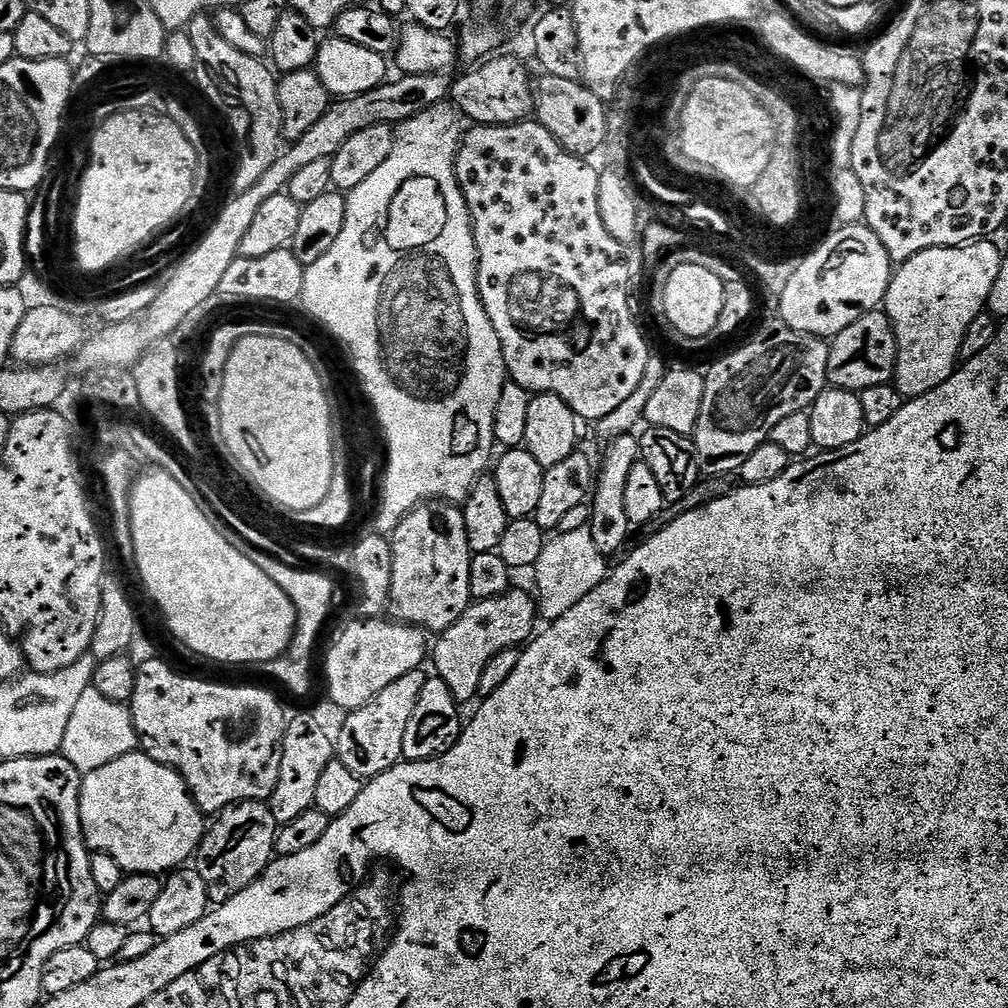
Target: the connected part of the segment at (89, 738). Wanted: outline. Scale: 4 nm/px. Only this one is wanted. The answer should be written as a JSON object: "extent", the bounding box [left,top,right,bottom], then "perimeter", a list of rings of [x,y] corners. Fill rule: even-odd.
{"extent":[60,688,138,774],"perimeter":[[[96,688],[85,690],[66,725],[66,738],[62,738],[60,747],[70,766],[74,766],[74,770],[81,774],[102,770],[102,766],[110,766],[110,762],[137,751],[137,748],[138,737],[131,707],[110,702],[110,698],[102,698]]]}

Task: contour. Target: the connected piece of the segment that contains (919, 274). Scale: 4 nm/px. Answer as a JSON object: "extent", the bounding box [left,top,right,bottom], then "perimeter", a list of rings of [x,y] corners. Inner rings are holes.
{"extent":[882,238,1002,398],"perimeter":[[[985,238],[959,248],[922,250],[922,254],[903,261],[893,271],[882,308],[890,318],[898,346],[894,383],[905,398],[942,386],[956,371],[962,337],[970,322],[985,311],[990,286],[998,278],[1002,253],[992,242]]]}

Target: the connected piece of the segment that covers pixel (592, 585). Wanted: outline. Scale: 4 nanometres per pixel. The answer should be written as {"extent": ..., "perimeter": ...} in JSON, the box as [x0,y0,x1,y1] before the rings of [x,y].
{"extent":[534,528,610,622],"perimeter":[[[582,528],[570,533],[559,533],[552,540],[545,543],[538,562],[534,565],[536,572],[536,592],[534,599],[538,605],[538,612],[545,621],[551,622],[562,618],[573,606],[578,606],[590,590],[594,590],[608,576],[610,571],[609,561],[598,550],[594,542],[594,534]]]}

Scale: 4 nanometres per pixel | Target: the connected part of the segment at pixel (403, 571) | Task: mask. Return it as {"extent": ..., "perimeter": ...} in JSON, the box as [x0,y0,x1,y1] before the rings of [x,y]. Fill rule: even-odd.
{"extent":[387,500,474,634],"perimeter":[[[425,500],[414,510],[410,510],[398,522],[398,526],[390,534],[392,546],[392,581],[390,582],[390,598],[387,611],[391,619],[412,624],[424,629],[428,634],[445,632],[473,603],[470,590],[470,562],[474,553],[470,550],[470,542],[466,538],[466,522],[464,513],[455,504],[447,500]]]}

